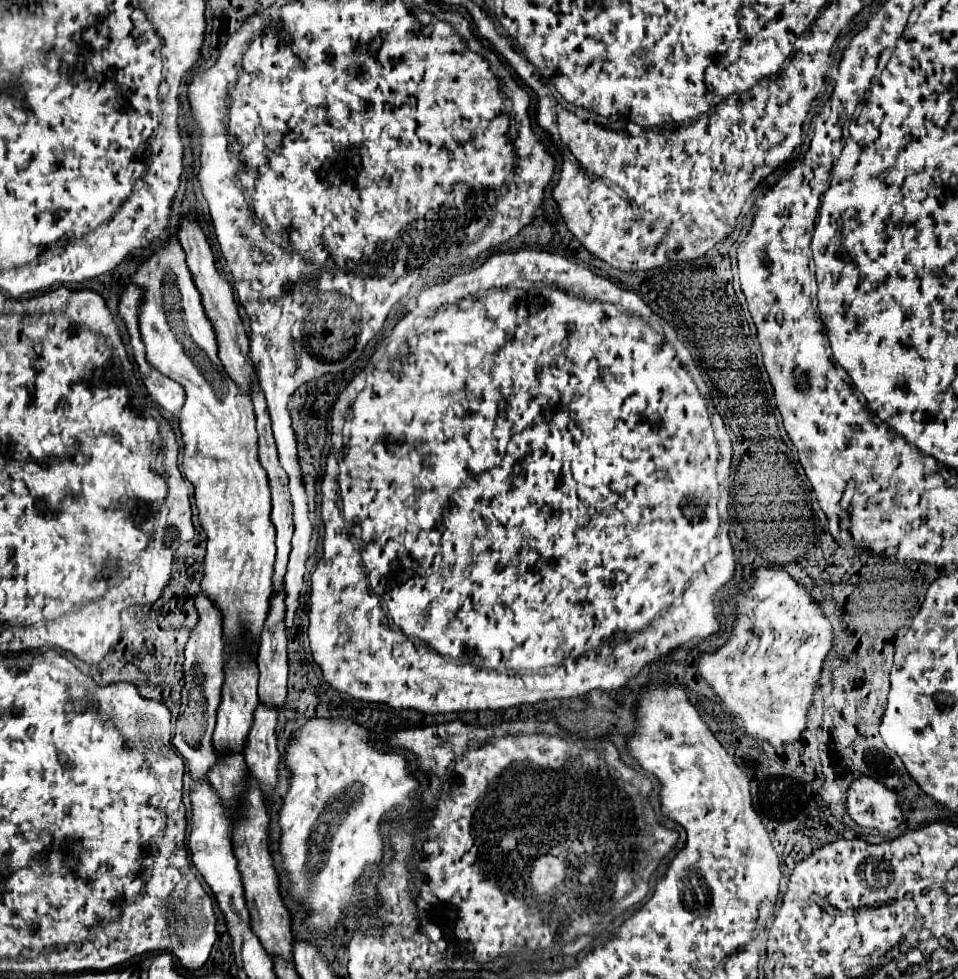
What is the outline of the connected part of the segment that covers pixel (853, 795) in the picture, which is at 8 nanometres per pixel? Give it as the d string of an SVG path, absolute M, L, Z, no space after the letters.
M861 776L851 784L847 810L859 826L879 832L891 832L903 822L903 810L897 796L869 776Z

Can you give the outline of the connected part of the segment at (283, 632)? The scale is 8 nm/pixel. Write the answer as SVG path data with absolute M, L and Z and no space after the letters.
M285 588L277 590L269 598L269 612L261 630L261 644L257 650L259 678L259 700L275 706L283 706L287 698L287 628L285 628Z

